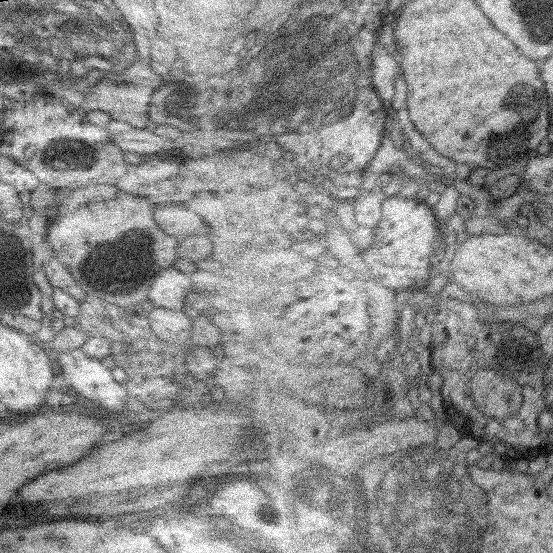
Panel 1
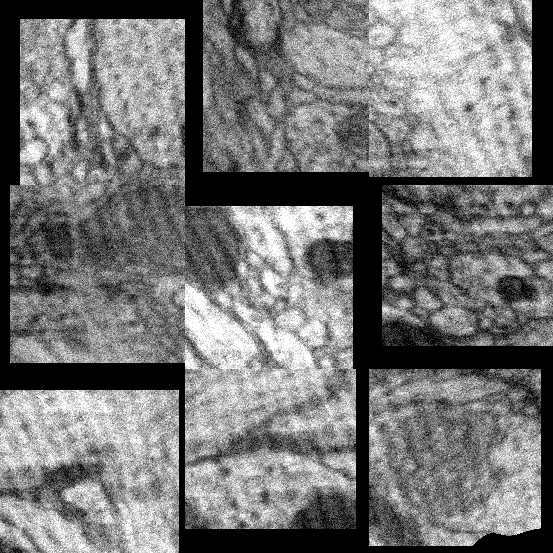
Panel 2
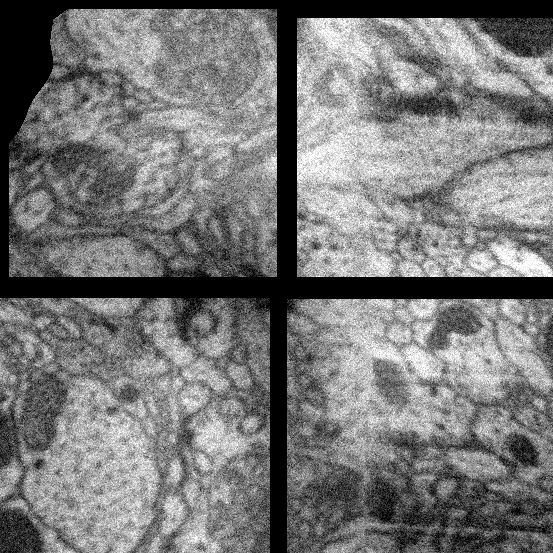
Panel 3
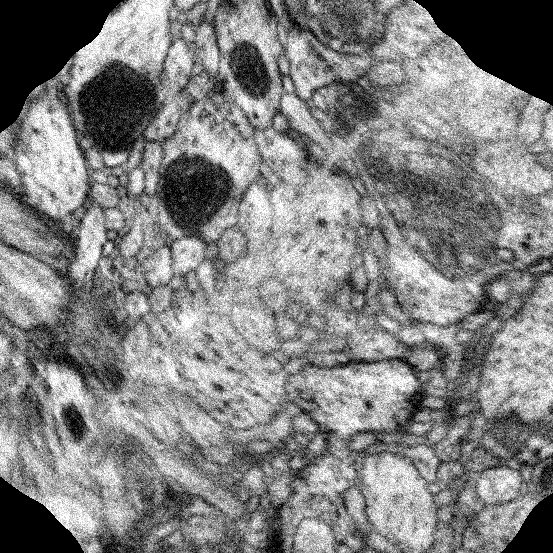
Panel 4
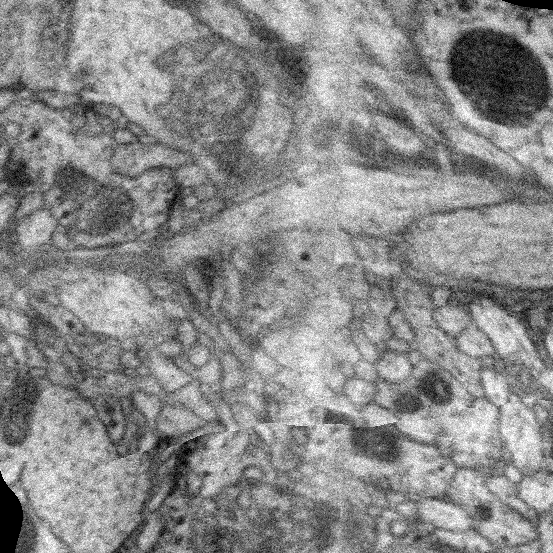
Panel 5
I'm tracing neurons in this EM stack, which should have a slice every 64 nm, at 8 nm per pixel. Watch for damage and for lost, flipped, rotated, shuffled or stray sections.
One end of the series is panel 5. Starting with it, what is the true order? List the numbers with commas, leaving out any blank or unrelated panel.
5, 3, 2, 1, 4

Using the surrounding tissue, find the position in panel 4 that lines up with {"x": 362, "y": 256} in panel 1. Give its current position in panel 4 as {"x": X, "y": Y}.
{"x": 318, "y": 372}

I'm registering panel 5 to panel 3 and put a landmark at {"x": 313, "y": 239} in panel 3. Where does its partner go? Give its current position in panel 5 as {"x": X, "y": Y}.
{"x": 279, "y": 276}

